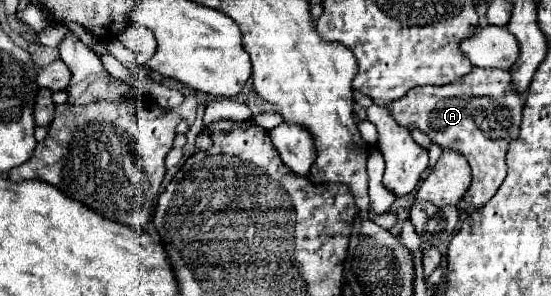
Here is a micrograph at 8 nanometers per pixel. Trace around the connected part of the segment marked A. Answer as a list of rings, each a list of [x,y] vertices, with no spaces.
[[[472,68],[460,82],[412,88],[406,96],[390,102],[386,108],[400,126],[418,126],[442,148],[460,150],[466,156],[472,168],[472,184],[466,190],[464,202],[482,206],[494,196],[506,176],[506,150],[518,136],[522,104],[520,96],[510,88],[510,74],[506,70]]]

